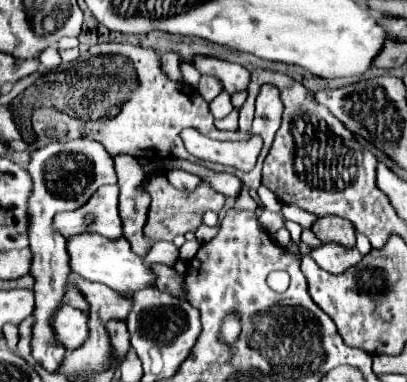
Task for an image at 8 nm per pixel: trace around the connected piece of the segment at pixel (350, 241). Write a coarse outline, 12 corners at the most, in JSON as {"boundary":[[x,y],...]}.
{"boundary":[[318,218],[310,228],[322,242],[356,244],[354,224]]}

